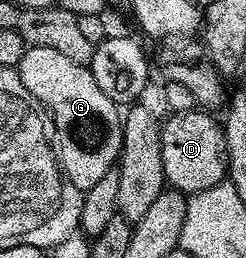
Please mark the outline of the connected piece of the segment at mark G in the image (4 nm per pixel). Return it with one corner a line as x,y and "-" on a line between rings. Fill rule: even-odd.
27,46
16,70
31,97
50,110
53,130
54,127
58,130
56,158
66,182
77,191
90,191
117,158
124,122
119,104
112,102
96,85
89,66
60,57
56,49

